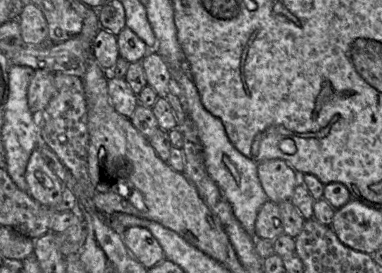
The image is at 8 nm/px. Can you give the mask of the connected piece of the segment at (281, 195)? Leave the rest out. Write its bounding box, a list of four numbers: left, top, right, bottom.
[258,160,300,204]

